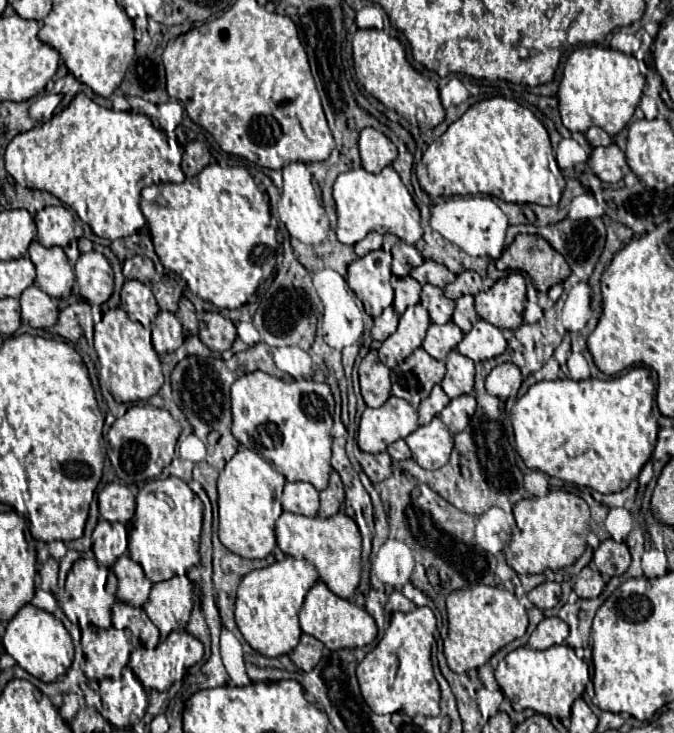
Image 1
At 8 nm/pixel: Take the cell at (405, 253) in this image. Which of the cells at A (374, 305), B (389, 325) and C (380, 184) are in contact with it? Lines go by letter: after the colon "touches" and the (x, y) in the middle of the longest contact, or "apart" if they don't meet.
A: touches (390, 266)
B: apart
C: touches (403, 241)

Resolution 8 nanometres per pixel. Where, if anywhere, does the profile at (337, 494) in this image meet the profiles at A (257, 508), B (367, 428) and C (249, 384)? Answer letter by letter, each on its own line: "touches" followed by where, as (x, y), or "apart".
A: apart
B: apart
C: touches (328, 481)

